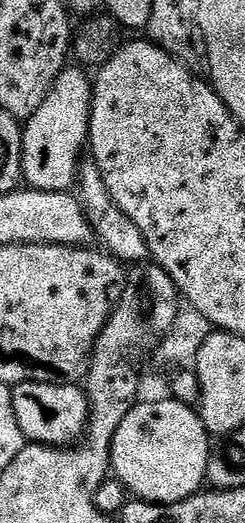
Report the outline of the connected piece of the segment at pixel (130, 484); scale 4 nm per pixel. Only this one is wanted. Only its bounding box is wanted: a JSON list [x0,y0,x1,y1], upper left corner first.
[111,398,210,504]

